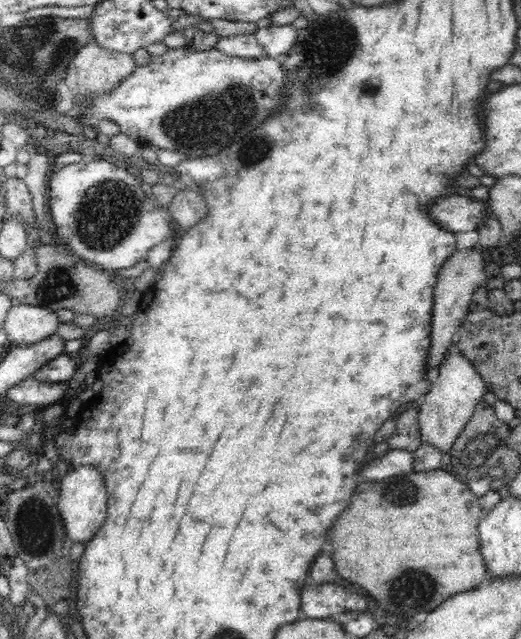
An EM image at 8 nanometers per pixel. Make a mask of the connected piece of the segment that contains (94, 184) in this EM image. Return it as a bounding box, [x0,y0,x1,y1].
[48,159,174,269]

